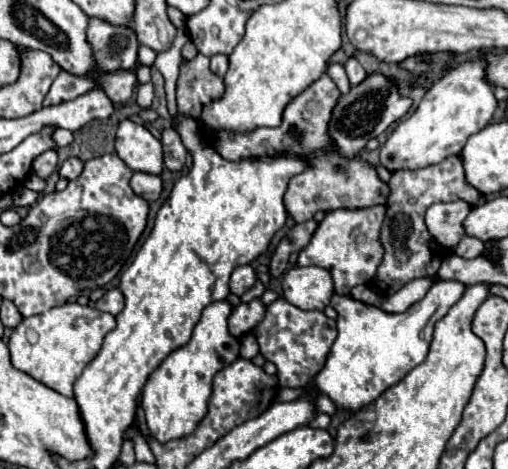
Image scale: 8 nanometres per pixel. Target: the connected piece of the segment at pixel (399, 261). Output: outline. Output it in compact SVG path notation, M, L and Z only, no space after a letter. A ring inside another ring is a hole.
M450 155L442 163L422 169L394 171L392 179L388 181L388 187L390 195L386 201L386 219L380 229L380 243L384 247L384 257L374 277L376 289L386 297L394 295L402 285L406 285L416 277L432 277L442 263L440 245L428 233L424 223L424 213L432 203L464 199L470 205L480 205L484 201L484 195L476 191L472 185L468 185L462 159L458 155Z

